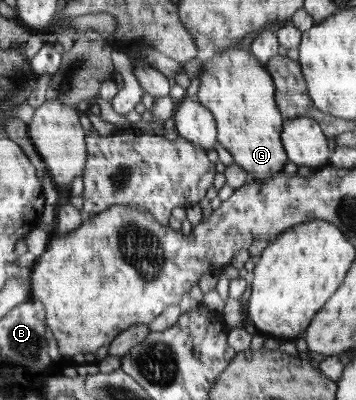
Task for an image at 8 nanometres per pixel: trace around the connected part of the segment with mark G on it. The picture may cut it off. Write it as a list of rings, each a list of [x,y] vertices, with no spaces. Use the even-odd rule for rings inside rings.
[[[235,45],[223,54],[207,58],[201,67],[199,77],[201,85],[196,99],[210,109],[218,123],[218,141],[221,142],[234,157],[235,164],[247,171],[250,180],[261,183],[264,179],[273,178],[283,165],[287,163],[286,151],[281,140],[282,127],[285,120],[278,111],[274,100],[274,85],[264,65],[258,63],[249,51]]]

